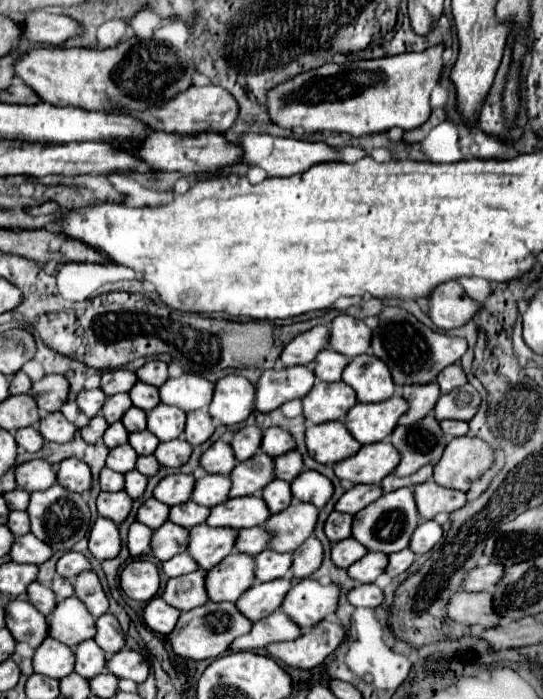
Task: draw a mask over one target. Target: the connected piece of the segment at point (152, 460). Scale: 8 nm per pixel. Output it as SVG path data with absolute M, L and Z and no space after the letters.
M148 455L148 457L138 457L138 463L136 463L136 469L142 473L142 475L146 475L146 477L152 477L152 475L156 475L158 473L158 469L160 469L160 463L156 461L156 457L154 455Z

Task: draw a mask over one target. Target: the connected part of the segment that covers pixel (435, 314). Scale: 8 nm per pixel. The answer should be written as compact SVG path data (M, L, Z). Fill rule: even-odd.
M448 281L436 287L430 295L430 319L440 329L456 329L466 325L480 311L480 303L470 299L458 281Z

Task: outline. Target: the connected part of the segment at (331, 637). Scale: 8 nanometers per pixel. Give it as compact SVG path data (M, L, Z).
M320 621L310 631L304 631L302 637L296 641L272 643L266 647L268 655L274 659L298 667L298 669L312 669L324 663L324 659L342 643L344 627L332 621Z

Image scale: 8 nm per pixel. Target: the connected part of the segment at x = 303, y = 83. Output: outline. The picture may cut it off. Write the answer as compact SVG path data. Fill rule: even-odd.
M434 45L422 53L402 53L394 57L356 61L344 65L326 63L286 83L280 83L272 91L268 91L268 113L276 125L286 129L302 127L304 131L338 131L338 133L348 133L352 137L380 133L390 127L400 127L404 131L416 129L422 123L426 123L432 113L430 93L438 85L444 69L442 53L444 53L444 45Z

